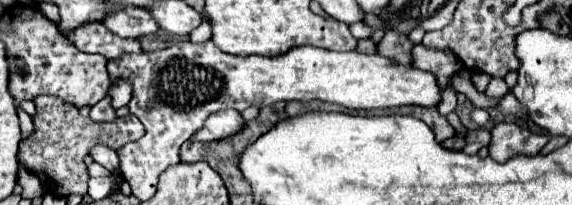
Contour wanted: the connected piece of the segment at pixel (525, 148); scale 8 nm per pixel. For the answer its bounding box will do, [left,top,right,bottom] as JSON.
[490,123,548,163]

